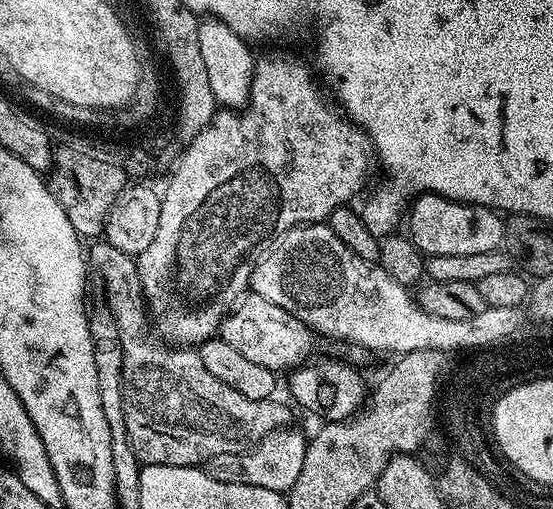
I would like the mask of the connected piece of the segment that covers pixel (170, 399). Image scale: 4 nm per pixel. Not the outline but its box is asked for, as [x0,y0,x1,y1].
[93,243,289,465]

